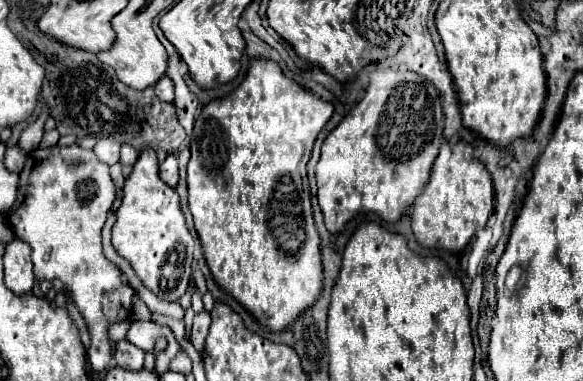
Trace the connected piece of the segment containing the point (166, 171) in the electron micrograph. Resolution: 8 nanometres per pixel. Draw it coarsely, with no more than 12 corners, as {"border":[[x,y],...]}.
{"border":[[169,154],[159,164],[159,176],[165,184],[177,186],[177,156]]}

